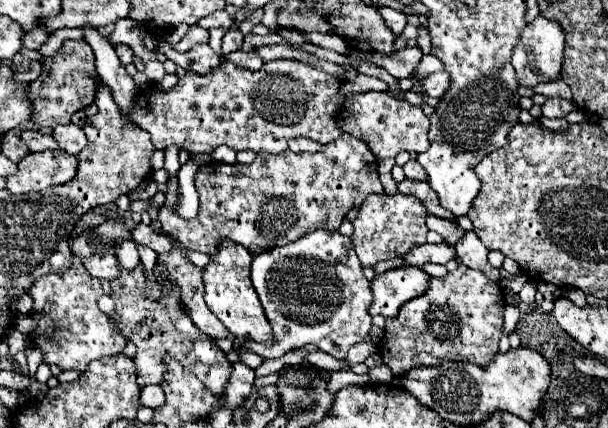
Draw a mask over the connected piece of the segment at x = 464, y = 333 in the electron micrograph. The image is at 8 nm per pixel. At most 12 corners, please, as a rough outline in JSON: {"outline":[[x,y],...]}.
{"outline":[[458,265],[386,323],[382,361],[488,365],[504,291]]}

